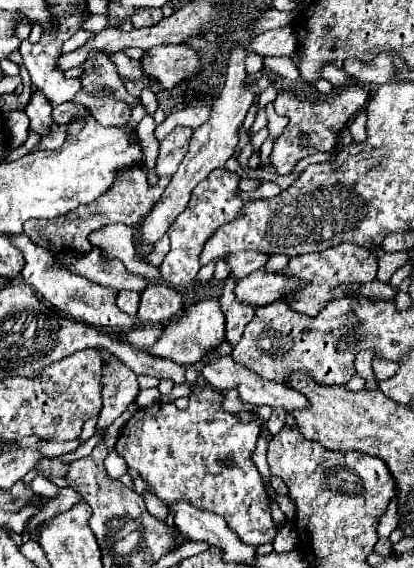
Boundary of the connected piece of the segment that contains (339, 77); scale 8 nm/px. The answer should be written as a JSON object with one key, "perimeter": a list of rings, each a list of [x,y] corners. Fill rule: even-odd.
{"perimeter":[[[325,65],[325,69],[321,69],[321,79],[327,79],[333,87],[341,87],[344,85],[358,84],[351,76],[347,75],[343,69],[337,69],[335,65]]]}

